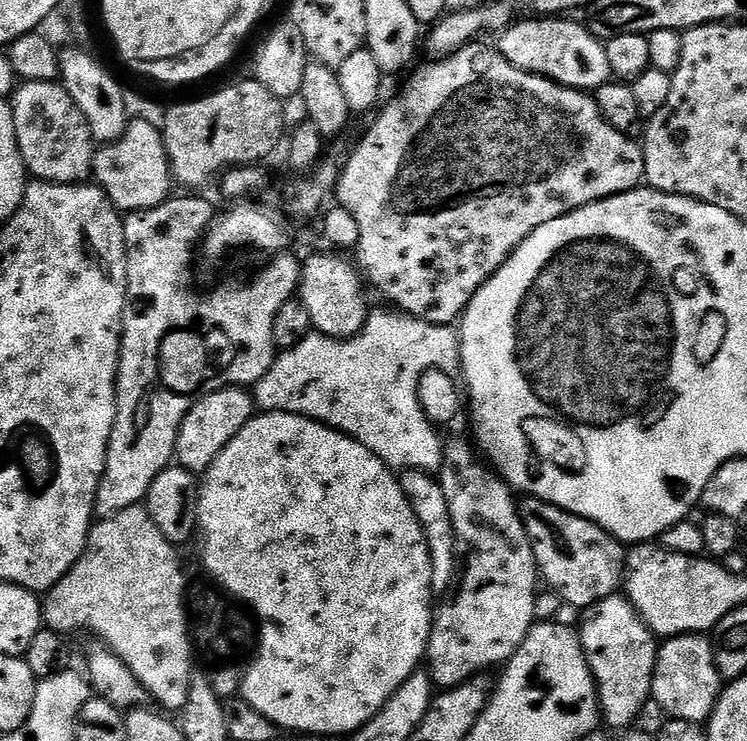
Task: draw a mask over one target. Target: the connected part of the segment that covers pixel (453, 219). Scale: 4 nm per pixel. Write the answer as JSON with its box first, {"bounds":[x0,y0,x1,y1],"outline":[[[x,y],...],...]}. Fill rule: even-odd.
{"bounds":[334,42,645,326],"outline":[[[481,42],[464,44],[451,54],[441,55],[433,64],[424,64],[408,80],[408,89],[396,96],[380,112],[380,117],[368,128],[368,133],[360,140],[360,145],[352,152],[352,157],[339,169],[334,189],[339,207],[346,208],[357,220],[358,230],[362,230],[364,246],[374,246],[374,252],[394,252],[404,244],[410,254],[410,278],[418,280],[418,304],[414,306],[411,319],[425,325],[452,326],[463,316],[472,295],[486,281],[493,279],[500,269],[509,263],[514,249],[538,226],[546,226],[554,218],[564,216],[575,208],[617,196],[620,192],[632,192],[645,183],[644,149],[636,144],[627,132],[619,132],[607,121],[595,99],[587,91],[555,84],[547,76],[535,76],[518,70],[502,58],[495,47],[487,48]]]}

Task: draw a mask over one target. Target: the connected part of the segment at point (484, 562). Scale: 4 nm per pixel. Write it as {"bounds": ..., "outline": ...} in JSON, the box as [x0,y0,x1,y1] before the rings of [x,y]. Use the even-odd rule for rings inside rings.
{"bounds":[426,440,538,690],"outline":[[[464,440],[449,443],[444,449],[444,462],[438,469],[452,532],[457,545],[465,552],[456,593],[441,608],[439,605],[435,609],[432,633],[428,636],[426,669],[433,685],[440,690],[457,688],[486,666],[507,663],[538,620],[538,569],[532,543],[520,518],[517,497],[513,489],[482,462],[477,449],[469,441],[468,444]]]}

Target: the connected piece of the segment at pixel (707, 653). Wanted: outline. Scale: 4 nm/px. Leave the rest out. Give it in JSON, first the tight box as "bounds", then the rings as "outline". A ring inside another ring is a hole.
{"bounds":[651,634,722,725],"outline":[[[689,634],[665,639],[656,650],[656,669],[652,675],[651,699],[673,720],[703,725],[720,700],[722,677],[716,669],[712,641],[704,634]]]}

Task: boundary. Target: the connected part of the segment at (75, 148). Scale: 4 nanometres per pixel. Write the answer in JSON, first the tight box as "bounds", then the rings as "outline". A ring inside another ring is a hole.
{"bounds":[10,80,94,184],"outline":[[[29,80],[17,87],[10,103],[20,156],[37,181],[78,184],[93,175],[94,141],[88,123],[63,86],[50,80]]]}

